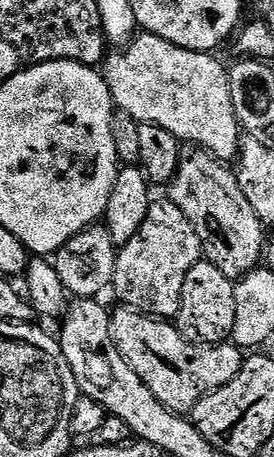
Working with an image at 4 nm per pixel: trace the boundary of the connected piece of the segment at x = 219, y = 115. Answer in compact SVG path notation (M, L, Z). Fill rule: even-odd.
M149 34L135 35L133 41L113 56L113 54L107 55L104 60L104 75L106 78L106 85L110 87L110 97L114 100L115 105L121 111L132 114L132 118L136 118L139 124L155 124L160 126L164 130L168 130L168 134L172 134L180 142L186 142L191 140L192 143L198 144L199 149L205 150L209 155L213 156L215 160L221 162L233 161L237 157L240 151L240 125L236 114L234 113L234 107L232 106L232 94L230 93L230 74L227 65L221 64L218 60L213 60L215 57L209 52L193 52L187 48L181 48L176 46L172 42L168 42L164 38L159 36L152 36Z

